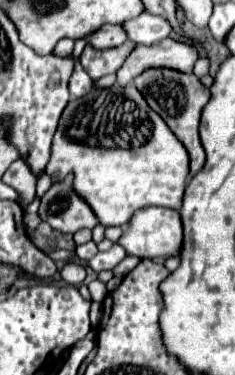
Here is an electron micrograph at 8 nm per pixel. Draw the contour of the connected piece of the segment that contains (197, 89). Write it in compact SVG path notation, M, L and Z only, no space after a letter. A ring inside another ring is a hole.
M168 68L146 70L144 74L140 74L134 80L134 84L142 92L142 96L146 98L148 106L162 116L162 120L168 124L168 128L176 134L176 138L188 150L188 156L190 156L190 176L200 172L202 166L204 166L206 154L204 154L204 148L200 144L198 122L200 122L202 108L208 102L208 88L204 88L194 74L182 74L182 72L168 70Z

